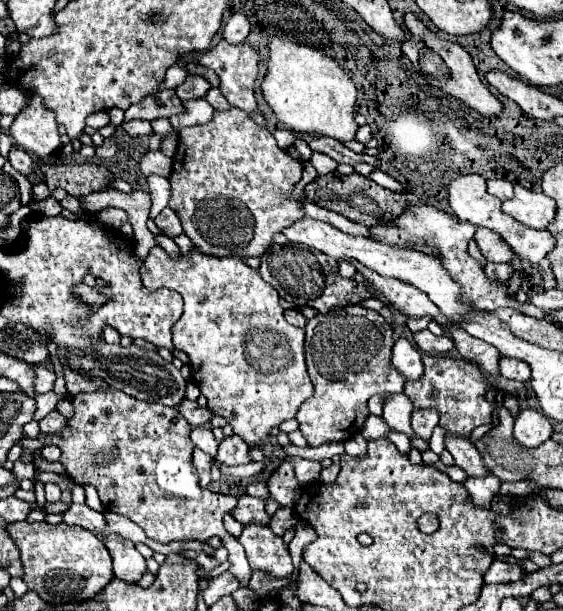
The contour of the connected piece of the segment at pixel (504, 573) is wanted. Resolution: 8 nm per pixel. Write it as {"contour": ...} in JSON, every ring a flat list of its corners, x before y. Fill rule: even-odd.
{"contour":[[494,560,488,572,484,574,486,584,500,584,500,582,516,582,522,578,522,568,518,564,508,564,502,560]]}

